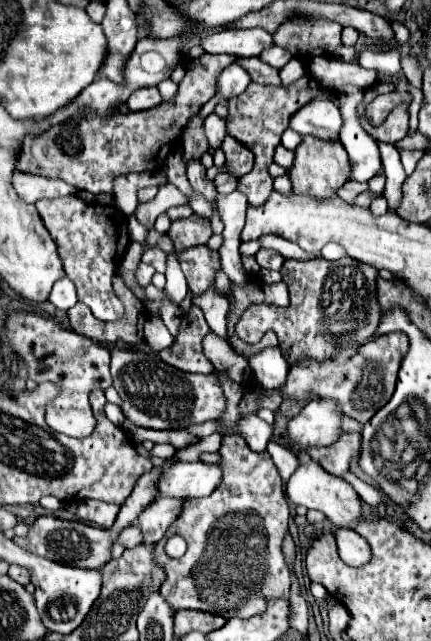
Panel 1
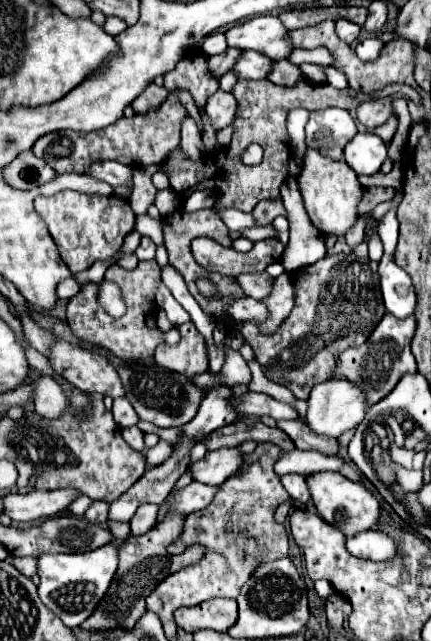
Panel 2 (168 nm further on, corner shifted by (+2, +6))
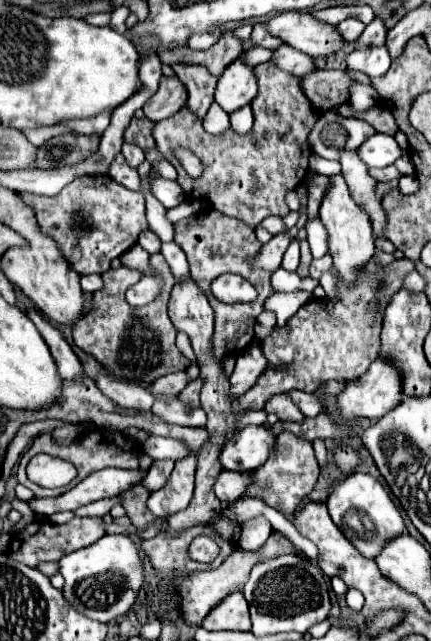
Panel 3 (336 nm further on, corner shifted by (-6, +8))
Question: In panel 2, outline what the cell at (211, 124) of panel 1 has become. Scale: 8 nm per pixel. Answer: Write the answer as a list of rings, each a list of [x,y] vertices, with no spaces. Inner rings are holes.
[[[220,88],[208,98],[208,102],[204,106],[204,110],[208,112],[208,116],[210,116],[210,120],[212,120],[212,124],[214,124],[216,130],[226,128],[228,124],[234,122],[236,108],[238,108],[236,98],[232,98],[230,92],[224,92]]]

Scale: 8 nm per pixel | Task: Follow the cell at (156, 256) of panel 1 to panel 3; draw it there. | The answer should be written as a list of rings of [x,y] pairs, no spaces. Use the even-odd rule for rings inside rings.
[[[144,230],[144,232],[140,234],[140,238],[138,238],[138,244],[140,244],[148,254],[156,254],[156,252],[160,252],[160,248],[162,248],[160,238],[158,238],[152,230]]]

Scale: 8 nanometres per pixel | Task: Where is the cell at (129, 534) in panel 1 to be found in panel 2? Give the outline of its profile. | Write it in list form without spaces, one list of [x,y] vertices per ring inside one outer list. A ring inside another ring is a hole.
[[[142,504],[134,518],[130,520],[130,528],[132,528],[132,536],[140,536],[144,532],[148,532],[150,528],[154,528],[156,524],[156,512],[158,512],[158,506],[156,504]]]

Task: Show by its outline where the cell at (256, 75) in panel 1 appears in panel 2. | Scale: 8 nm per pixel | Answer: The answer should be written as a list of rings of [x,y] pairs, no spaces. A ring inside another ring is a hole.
[[[280,60],[280,62],[276,62],[272,74],[268,74],[268,80],[278,86],[296,86],[298,82],[302,82],[306,78],[296,64],[292,64],[290,60]]]

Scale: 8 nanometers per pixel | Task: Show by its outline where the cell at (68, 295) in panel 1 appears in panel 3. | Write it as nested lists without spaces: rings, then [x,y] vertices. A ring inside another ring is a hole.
[[[90,274],[90,276],[82,276],[80,278],[80,286],[84,292],[96,292],[102,286],[102,278],[98,274]]]

